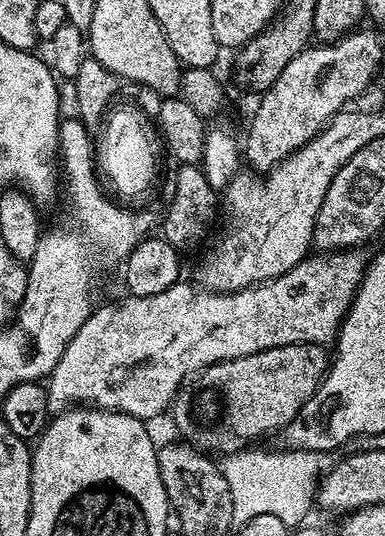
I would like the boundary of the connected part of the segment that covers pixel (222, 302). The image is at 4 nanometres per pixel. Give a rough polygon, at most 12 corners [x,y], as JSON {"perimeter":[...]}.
{"perimeter":[[358,247],[235,293],[179,283],[99,304],[51,410],[151,419],[187,377],[329,346]]}

